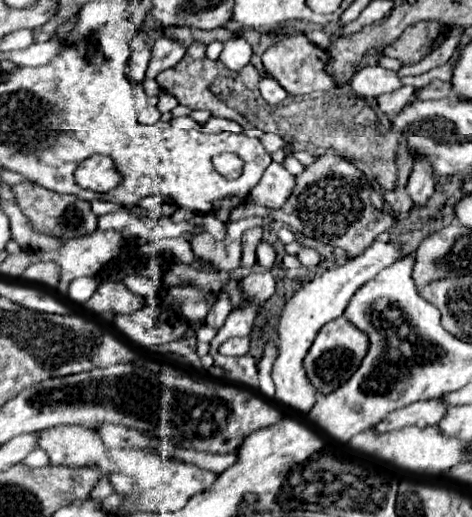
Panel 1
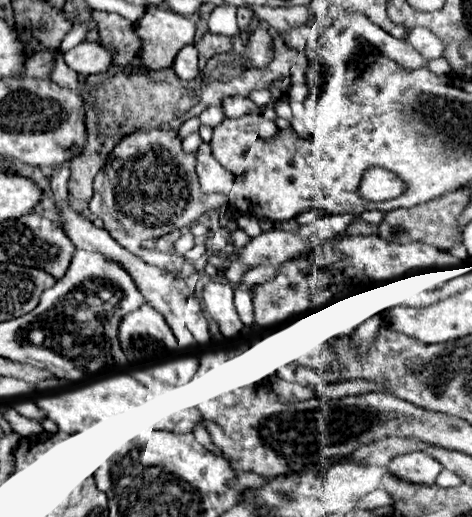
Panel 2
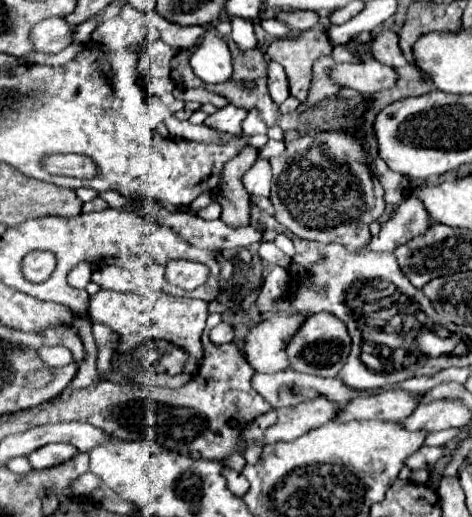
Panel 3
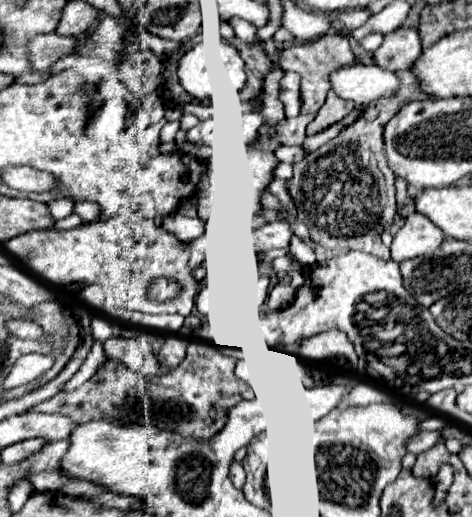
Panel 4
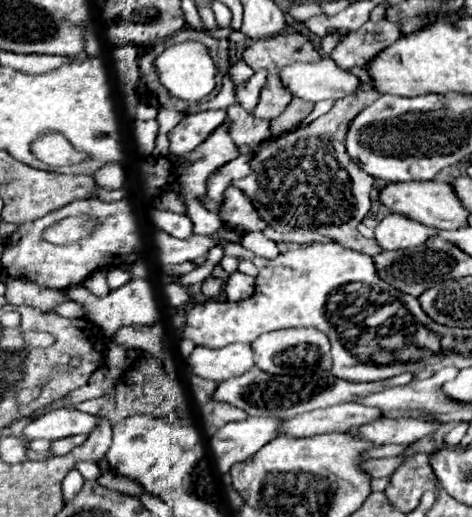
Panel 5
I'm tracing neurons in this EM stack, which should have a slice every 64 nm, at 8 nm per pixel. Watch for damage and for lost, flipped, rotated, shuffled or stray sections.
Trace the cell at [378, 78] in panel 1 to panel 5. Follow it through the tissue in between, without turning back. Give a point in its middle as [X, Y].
[322, 82]

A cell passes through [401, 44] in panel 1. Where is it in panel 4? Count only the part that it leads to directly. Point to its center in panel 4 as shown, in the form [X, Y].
[469, 11]

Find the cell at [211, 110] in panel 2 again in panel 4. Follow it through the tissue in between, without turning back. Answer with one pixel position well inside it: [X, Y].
[273, 110]

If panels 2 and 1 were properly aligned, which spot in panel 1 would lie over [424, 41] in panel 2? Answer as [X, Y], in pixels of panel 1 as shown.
[24, 41]

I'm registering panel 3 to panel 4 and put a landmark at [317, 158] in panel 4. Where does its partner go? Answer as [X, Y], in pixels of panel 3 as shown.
[294, 149]

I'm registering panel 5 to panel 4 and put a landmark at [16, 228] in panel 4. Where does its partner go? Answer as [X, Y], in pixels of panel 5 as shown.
[57, 203]

